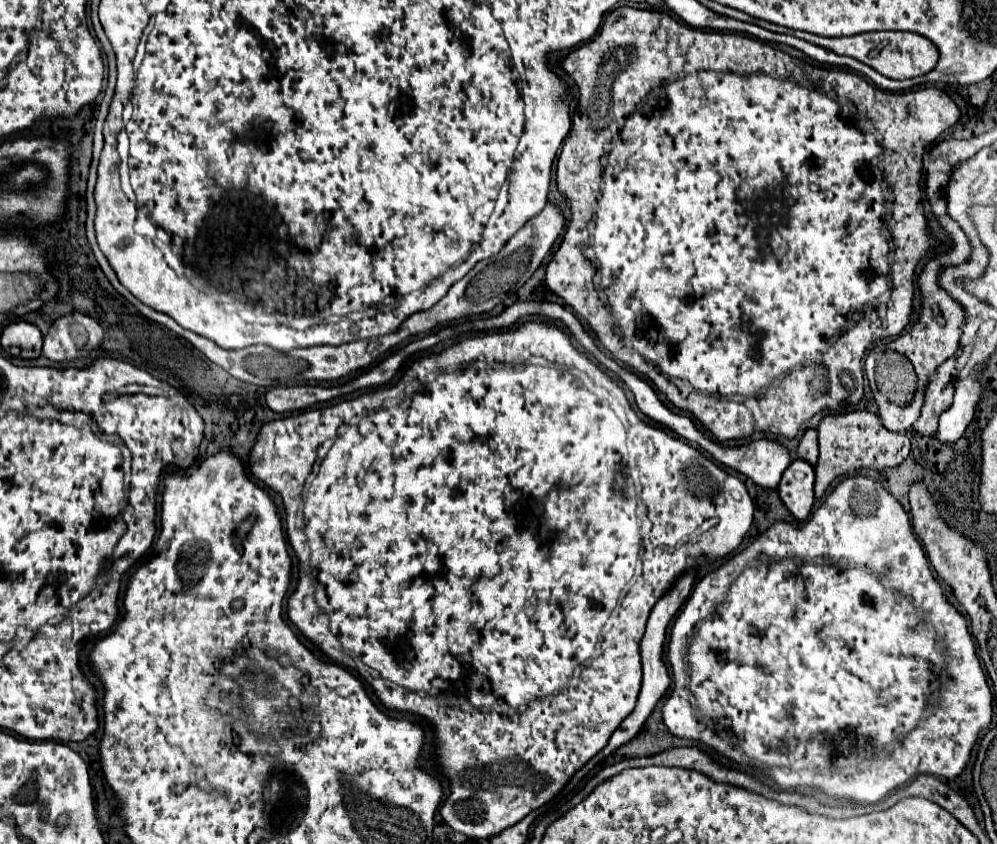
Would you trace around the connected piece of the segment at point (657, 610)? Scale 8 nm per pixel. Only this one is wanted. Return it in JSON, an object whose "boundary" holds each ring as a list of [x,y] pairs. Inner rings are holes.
{"boundary":[[[687,572],[683,574],[677,584],[671,588],[671,592],[667,596],[663,596],[657,606],[653,608],[651,616],[649,616],[649,622],[647,622],[647,630],[645,630],[645,636],[643,636],[643,642],[641,642],[641,662],[643,662],[643,686],[641,686],[641,692],[639,692],[639,698],[637,698],[637,706],[633,710],[633,714],[629,714],[623,722],[631,722],[631,740],[641,732],[645,720],[651,716],[653,708],[657,706],[657,702],[665,696],[665,692],[669,690],[671,686],[671,678],[667,674],[667,666],[663,662],[663,644],[665,644],[665,632],[667,632],[667,626],[671,622],[671,618],[675,616],[675,612],[679,610],[679,606],[685,602],[685,598],[689,596],[691,592],[691,584],[693,584],[693,578],[695,578],[695,572]]]}

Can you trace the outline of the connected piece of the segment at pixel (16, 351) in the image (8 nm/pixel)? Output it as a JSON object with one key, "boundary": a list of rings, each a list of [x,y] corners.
{"boundary":[[[17,322],[9,324],[1,334],[3,350],[13,358],[33,360],[41,356],[41,344],[43,336],[39,334],[39,328],[29,322]]]}

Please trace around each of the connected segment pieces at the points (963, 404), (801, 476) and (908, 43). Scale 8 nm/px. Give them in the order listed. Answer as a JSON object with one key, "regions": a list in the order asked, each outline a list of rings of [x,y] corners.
{"regions":[[[[973,374],[957,384],[953,406],[947,412],[943,412],[939,418],[939,428],[935,434],[935,438],[939,442],[953,444],[965,434],[965,428],[971,422],[975,406],[981,396],[981,386],[979,386],[977,378],[979,378],[979,374],[977,376]]],[[[805,460],[791,462],[789,468],[783,472],[779,498],[799,522],[803,522],[809,516],[811,506],[815,502],[813,482],[815,482],[813,466],[809,466]]],[[[801,32],[799,38],[807,40],[811,44],[817,44],[821,48],[827,48],[835,54],[851,56],[893,80],[905,80],[905,78],[915,78],[915,76],[927,74],[935,68],[935,64],[939,60],[939,52],[931,40],[927,40],[919,34],[909,34],[909,32],[867,32],[867,34],[855,34],[855,36],[847,36],[847,38],[825,38],[825,36]]]]}

